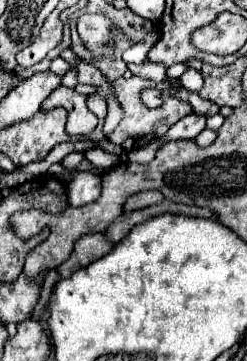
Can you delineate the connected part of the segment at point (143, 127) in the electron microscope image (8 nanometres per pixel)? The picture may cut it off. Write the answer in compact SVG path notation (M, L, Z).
M119 77L119 79L115 79L115 81L111 83L111 87L113 87L113 95L115 95L117 103L119 103L121 109L123 109L121 125L119 125L113 133L107 135L107 139L109 139L111 143L119 145L119 147L125 149L125 151L145 147L145 145L149 145L151 141L161 139L163 133L165 133L173 123L177 123L181 117L193 113L193 109L191 109L185 101L181 101L181 99L169 95L169 89L171 89L171 87L169 87L167 83L163 83L163 87L167 89L165 95L161 95L163 105L157 107L157 109L147 109L147 107L143 105L143 101L141 101L141 91L143 91L143 89L149 89L149 87L151 87L151 89L161 89L159 85L161 85L161 83L155 83L155 81L149 81L149 79L141 79L141 77L129 77L129 79Z

